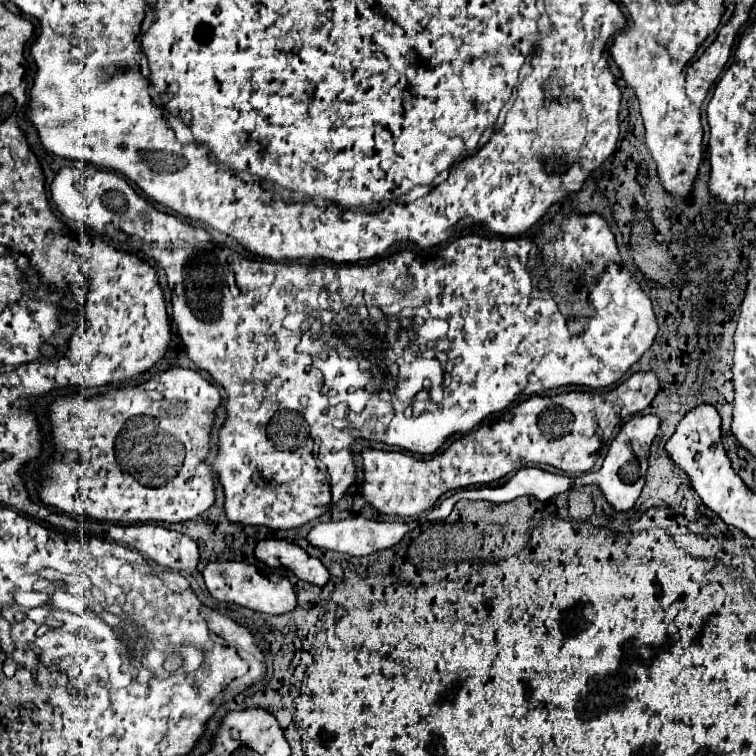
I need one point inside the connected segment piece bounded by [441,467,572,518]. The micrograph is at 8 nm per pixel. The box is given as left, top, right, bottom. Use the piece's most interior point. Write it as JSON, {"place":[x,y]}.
{"place":[531,481]}

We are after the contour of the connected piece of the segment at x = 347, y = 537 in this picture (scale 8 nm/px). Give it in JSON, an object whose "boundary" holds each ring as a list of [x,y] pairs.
{"boundary":[[[349,518],[349,520],[339,520],[339,522],[319,522],[315,524],[309,534],[307,542],[317,548],[327,548],[335,552],[345,552],[351,556],[369,556],[373,552],[387,550],[395,546],[409,530],[413,524],[399,524],[399,522],[375,522],[367,518]]]}

